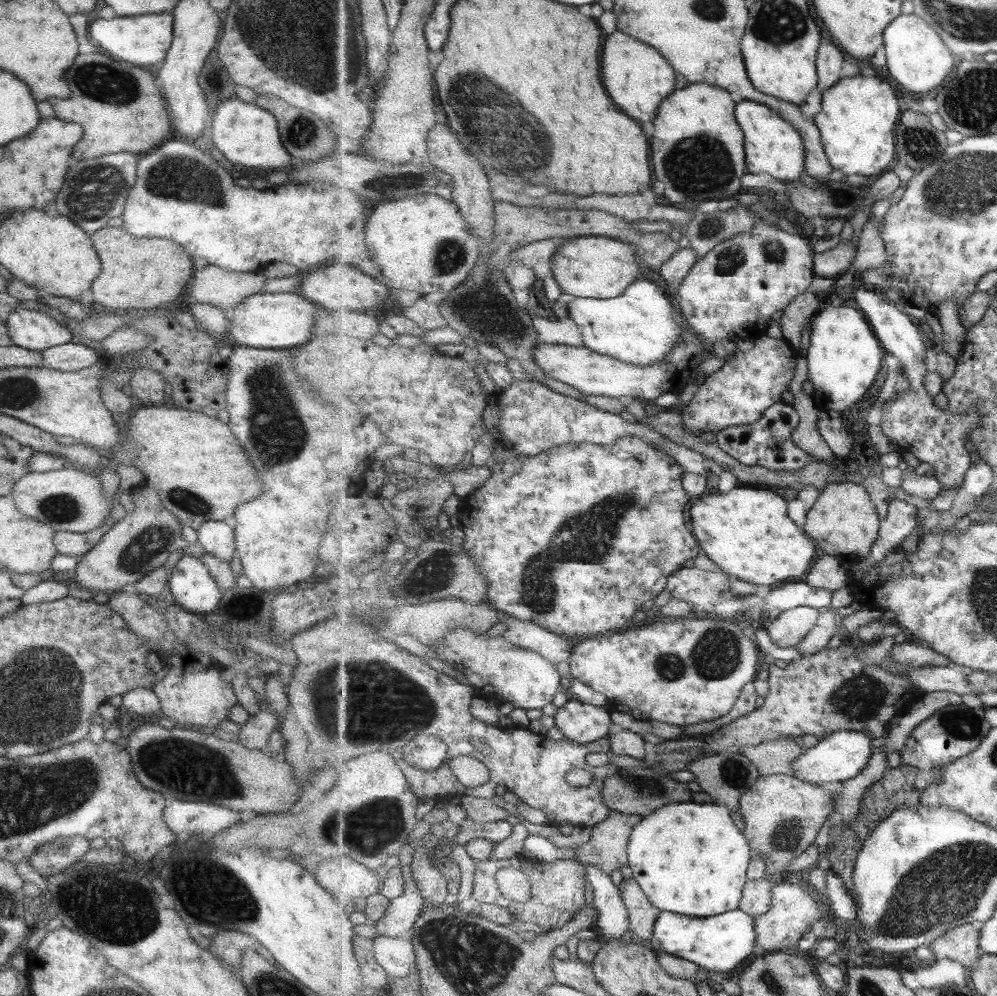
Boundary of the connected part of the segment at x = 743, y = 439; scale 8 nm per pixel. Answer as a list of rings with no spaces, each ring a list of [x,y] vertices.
[[[778,402],[764,417],[755,424],[728,426],[716,435],[716,443],[732,458],[739,460],[747,467],[761,466],[771,472],[791,472],[803,470],[809,463],[813,463],[813,456],[801,450],[801,447],[793,442],[793,430],[801,423],[801,416],[792,405]]]

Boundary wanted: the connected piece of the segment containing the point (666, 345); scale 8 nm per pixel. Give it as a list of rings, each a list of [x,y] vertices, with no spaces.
[[[647,279],[636,280],[619,298],[576,298],[568,306],[569,314],[583,331],[585,347],[599,354],[609,355],[617,360],[637,366],[651,366],[668,360],[670,352],[684,338],[685,324],[681,322],[676,304],[671,304],[667,292]]]

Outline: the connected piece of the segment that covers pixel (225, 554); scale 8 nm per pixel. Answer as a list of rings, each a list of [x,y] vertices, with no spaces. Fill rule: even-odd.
[[[209,520],[196,529],[197,541],[206,553],[229,562],[235,555],[233,530],[225,522]]]

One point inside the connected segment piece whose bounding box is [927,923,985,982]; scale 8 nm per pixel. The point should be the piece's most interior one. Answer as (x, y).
(961, 945)

